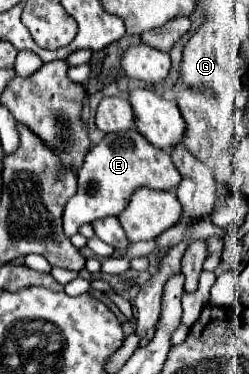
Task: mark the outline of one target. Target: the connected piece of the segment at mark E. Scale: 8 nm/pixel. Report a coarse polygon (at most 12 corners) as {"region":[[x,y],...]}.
{"region":[[138,130],[106,134],[78,172],[64,232],[118,216],[136,188],[176,190]]}

